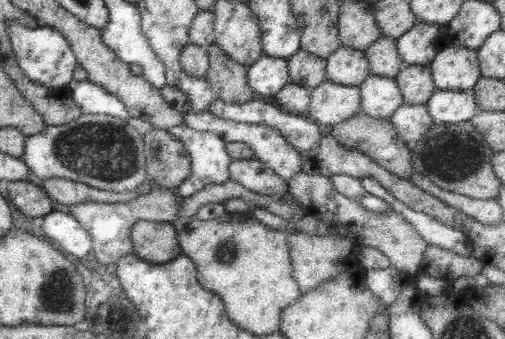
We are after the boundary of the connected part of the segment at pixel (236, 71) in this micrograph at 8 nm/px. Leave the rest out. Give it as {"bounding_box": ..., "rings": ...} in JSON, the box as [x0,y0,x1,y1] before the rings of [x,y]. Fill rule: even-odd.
{"bounding_box":[204,43,257,103],"rings":[[[212,43],[204,47],[209,68],[204,79],[207,81],[215,99],[224,103],[246,103],[257,98],[252,88],[247,84],[247,68],[232,61],[217,46]]]}

